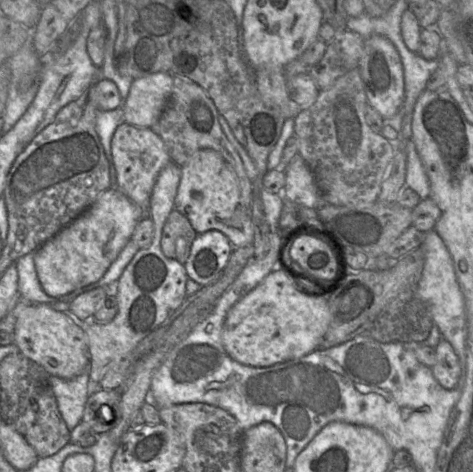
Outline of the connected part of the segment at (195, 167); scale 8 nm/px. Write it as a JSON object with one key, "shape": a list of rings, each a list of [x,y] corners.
{"shape":[[[200,149],[181,166],[181,178],[174,208],[183,214],[197,234],[209,230],[223,233],[234,248],[253,242],[254,230],[250,208],[240,204],[240,188],[236,174],[222,156],[212,149]]]}

